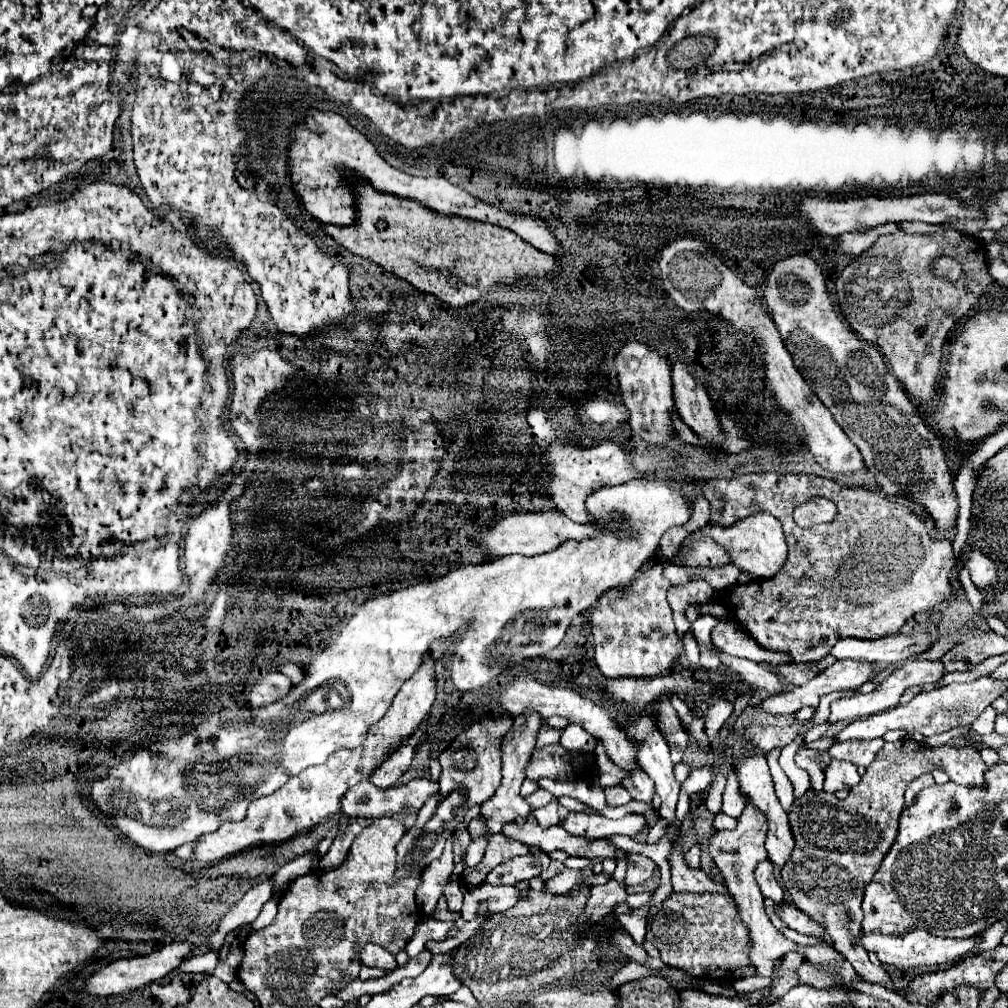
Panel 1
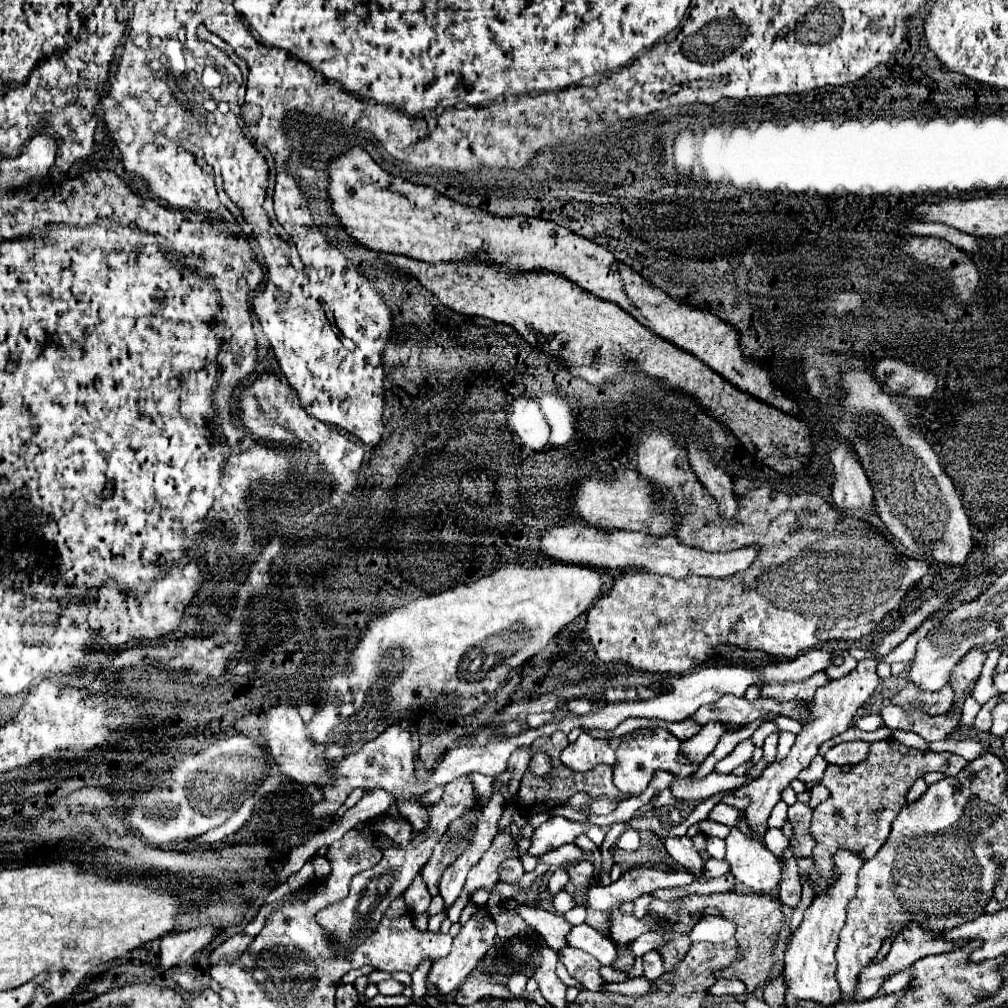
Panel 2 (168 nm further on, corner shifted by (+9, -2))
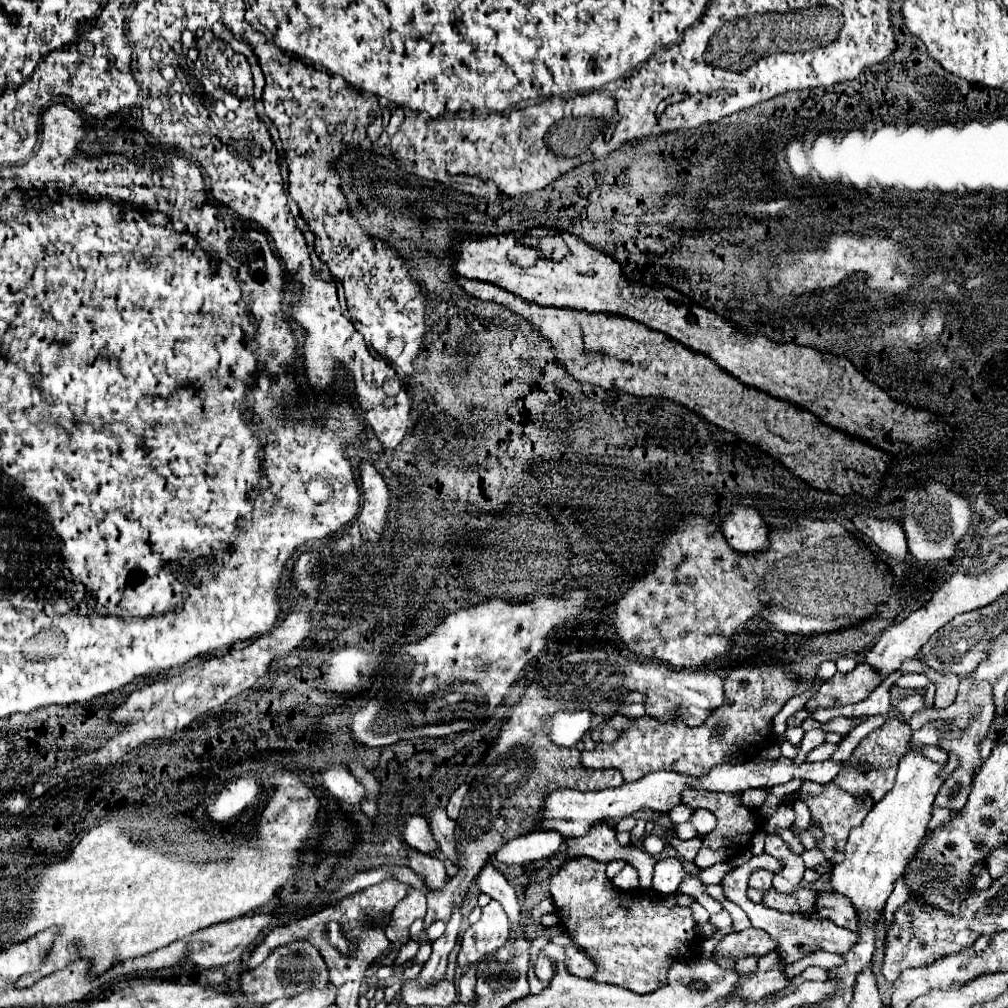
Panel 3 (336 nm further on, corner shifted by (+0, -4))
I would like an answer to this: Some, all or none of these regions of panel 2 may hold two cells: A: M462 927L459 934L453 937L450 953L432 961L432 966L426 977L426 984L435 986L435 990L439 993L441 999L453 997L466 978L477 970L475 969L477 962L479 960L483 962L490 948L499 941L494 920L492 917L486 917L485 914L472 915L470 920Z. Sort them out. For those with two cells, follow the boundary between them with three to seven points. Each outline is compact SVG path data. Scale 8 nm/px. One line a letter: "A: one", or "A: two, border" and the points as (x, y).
A: one

